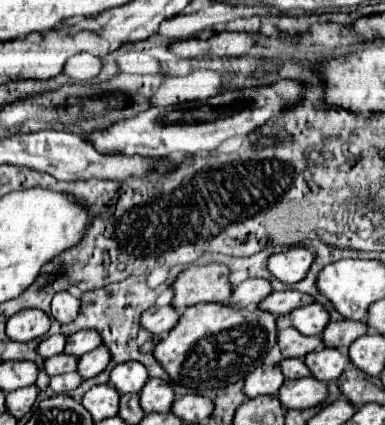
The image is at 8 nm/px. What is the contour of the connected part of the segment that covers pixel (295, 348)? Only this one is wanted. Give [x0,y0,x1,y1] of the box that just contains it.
[278,327,322,357]

